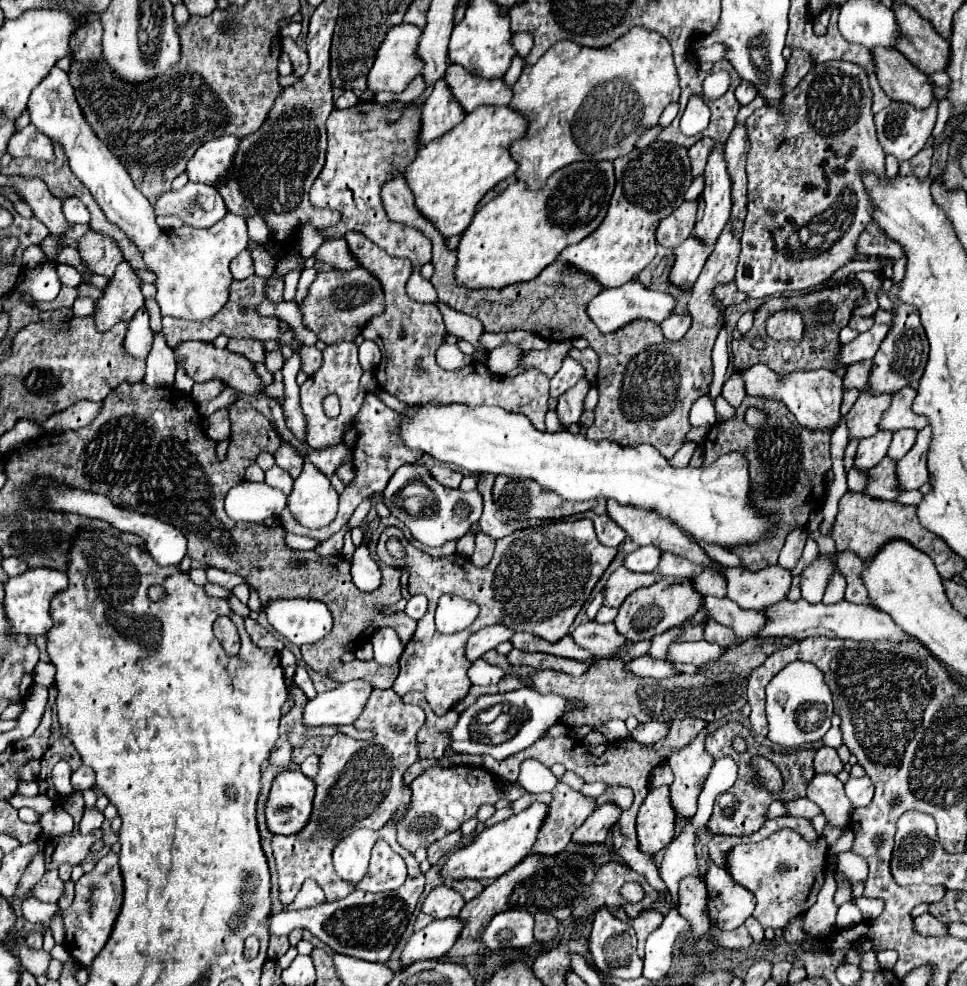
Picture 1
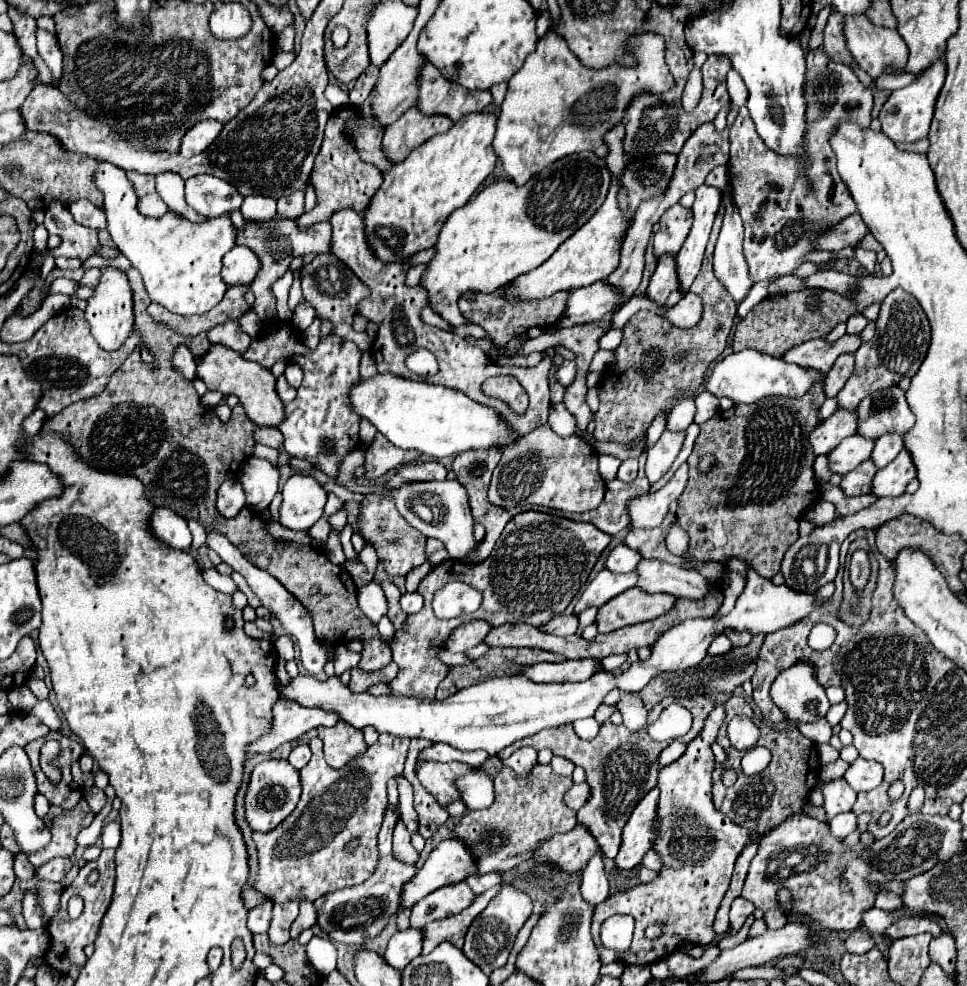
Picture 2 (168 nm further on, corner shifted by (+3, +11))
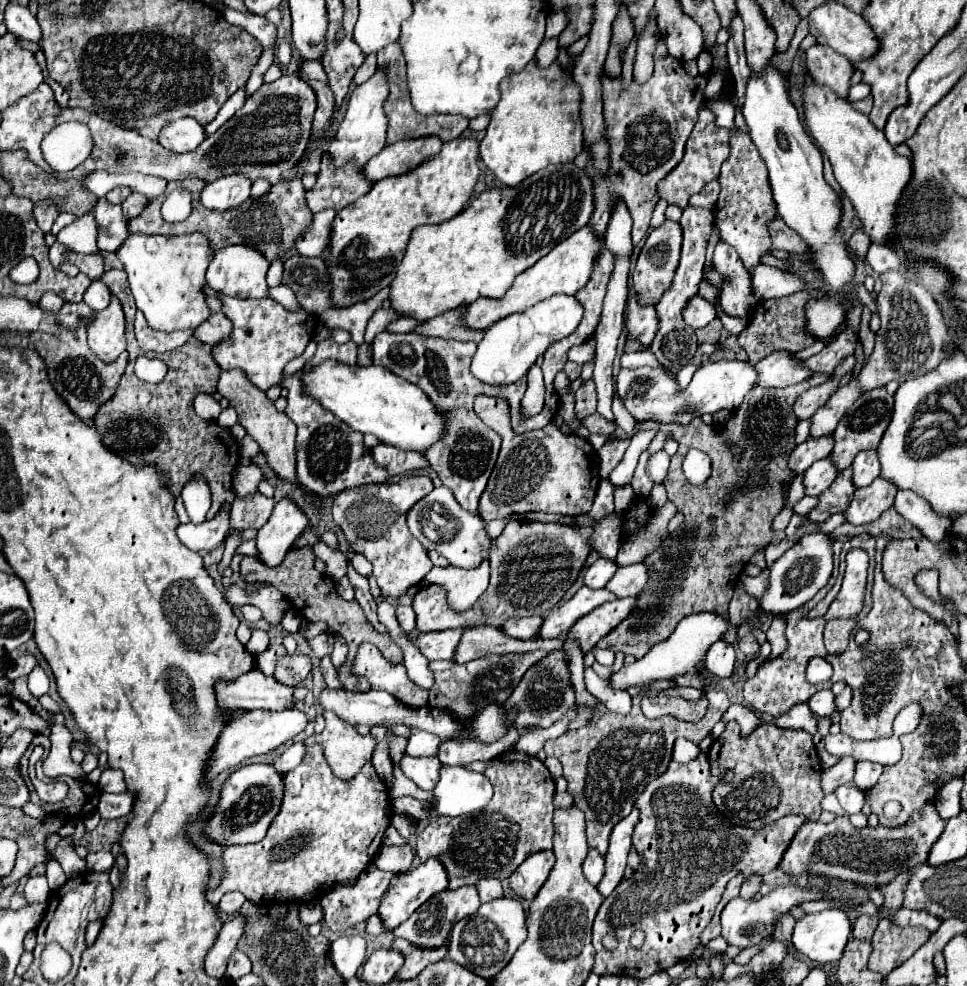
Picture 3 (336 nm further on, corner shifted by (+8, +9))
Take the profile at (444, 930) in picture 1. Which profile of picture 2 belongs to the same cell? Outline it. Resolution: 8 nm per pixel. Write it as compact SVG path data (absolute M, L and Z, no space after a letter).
M409 928L409 930L397 932L389 940L383 960L393 968L403 970L413 958L419 956L419 952L421 952L421 930Z

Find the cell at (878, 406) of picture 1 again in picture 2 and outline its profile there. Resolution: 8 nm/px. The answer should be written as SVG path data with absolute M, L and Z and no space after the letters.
M835 410L833 416L829 416L823 424L819 424L809 440L811 440L811 450L815 456L829 454L841 440L857 434L857 416L855 412L841 412Z

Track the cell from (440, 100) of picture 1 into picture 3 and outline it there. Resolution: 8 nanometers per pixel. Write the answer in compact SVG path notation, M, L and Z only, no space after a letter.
M436 136L424 138L404 138L400 142L384 146L380 154L366 162L366 178L370 182L378 182L386 176L404 174L424 162L428 156L434 156L440 150L442 142Z

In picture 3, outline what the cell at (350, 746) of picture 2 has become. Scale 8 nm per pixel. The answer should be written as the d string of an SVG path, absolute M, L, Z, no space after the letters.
M324 712L326 728L314 734L314 744L322 746L328 766L340 780L354 778L354 774L372 758L374 740L370 734L360 736L354 726L340 722L332 712Z

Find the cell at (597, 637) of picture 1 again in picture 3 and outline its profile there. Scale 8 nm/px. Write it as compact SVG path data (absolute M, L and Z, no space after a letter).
M538 616L530 618L510 618L504 622L504 630L520 640L536 640L536 630L540 630L540 622L544 622Z

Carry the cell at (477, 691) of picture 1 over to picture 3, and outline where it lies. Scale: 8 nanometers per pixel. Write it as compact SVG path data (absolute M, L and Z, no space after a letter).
M534 650L534 652L524 652L524 654L490 654L480 660L472 660L466 664L456 664L450 670L436 672L436 682L430 688L430 700L428 706L434 708L446 708L458 718L466 720L470 718L476 710L480 710L484 704L490 702L500 702L504 704L506 698L512 694L512 690L518 686L520 678L526 674L530 666L540 662L540 658L546 656L544 650Z

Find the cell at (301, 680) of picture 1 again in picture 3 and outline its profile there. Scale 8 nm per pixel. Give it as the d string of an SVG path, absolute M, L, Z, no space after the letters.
M272 646L272 648L268 648L266 652L262 652L262 654L258 656L258 670L264 672L264 674L268 674L268 676L274 674L278 660L284 658L286 654L288 654L288 652L286 652L284 646Z

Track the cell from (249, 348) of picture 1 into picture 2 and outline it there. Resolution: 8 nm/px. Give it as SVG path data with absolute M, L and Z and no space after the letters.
M227 320L223 324L217 324L215 328L211 328L207 332L211 344L223 344L235 352L245 352L245 348L249 348L247 344L251 342L249 334L245 334L239 326L237 320Z

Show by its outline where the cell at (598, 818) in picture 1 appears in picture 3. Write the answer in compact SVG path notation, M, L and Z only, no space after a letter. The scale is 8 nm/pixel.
M542 850L536 854L530 854L510 876L510 886L512 890L524 898L532 900L542 884L546 882L550 870L554 866L554 852L552 850Z

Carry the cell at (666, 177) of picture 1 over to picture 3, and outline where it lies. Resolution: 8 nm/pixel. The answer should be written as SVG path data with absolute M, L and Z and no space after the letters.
M590 224L576 230L572 236L568 236L566 240L556 244L556 248L548 256L540 258L532 268L522 272L520 278L514 280L512 288L504 294L504 298L498 298L498 300L478 298L476 302L472 302L466 312L466 324L470 328L484 330L484 328L492 326L494 322L498 322L500 318L506 318L508 314L514 314L520 310L528 310L528 306L534 306L536 302L542 302L544 298L550 298L554 294L576 294L580 288L584 288L588 284L588 278L602 252L602 246L604 246L604 240L600 240L594 234Z

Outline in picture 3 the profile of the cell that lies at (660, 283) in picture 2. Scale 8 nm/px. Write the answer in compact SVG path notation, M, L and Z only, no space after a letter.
M636 296L628 300L626 308L626 330L628 336L640 340L644 346L650 346L652 338L658 332L658 318L656 318L656 306L640 306L636 302Z

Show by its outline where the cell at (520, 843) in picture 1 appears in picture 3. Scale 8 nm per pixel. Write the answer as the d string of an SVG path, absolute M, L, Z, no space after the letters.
M428 858L428 862L422 862L418 868L408 870L406 874L396 874L392 878L390 888L386 890L386 894L382 898L382 904L380 904L380 910L378 910L386 930L394 930L396 926L400 926L404 920L410 918L410 914L420 904L424 904L434 894L444 892L446 888L448 888L448 874L446 874L444 866L440 866L440 858Z

